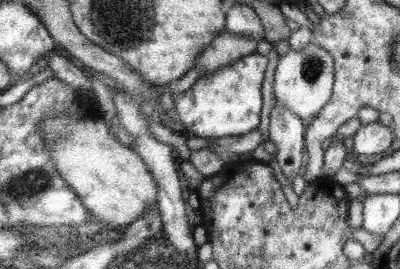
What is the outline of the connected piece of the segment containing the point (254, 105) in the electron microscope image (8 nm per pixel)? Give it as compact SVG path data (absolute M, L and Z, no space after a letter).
M253 53L240 57L230 65L224 65L205 78L199 77L188 90L173 98L180 128L186 130L191 136L202 138L240 136L255 131L255 127L260 122L261 99L263 99L261 82L266 69L265 65L267 65L267 56Z

